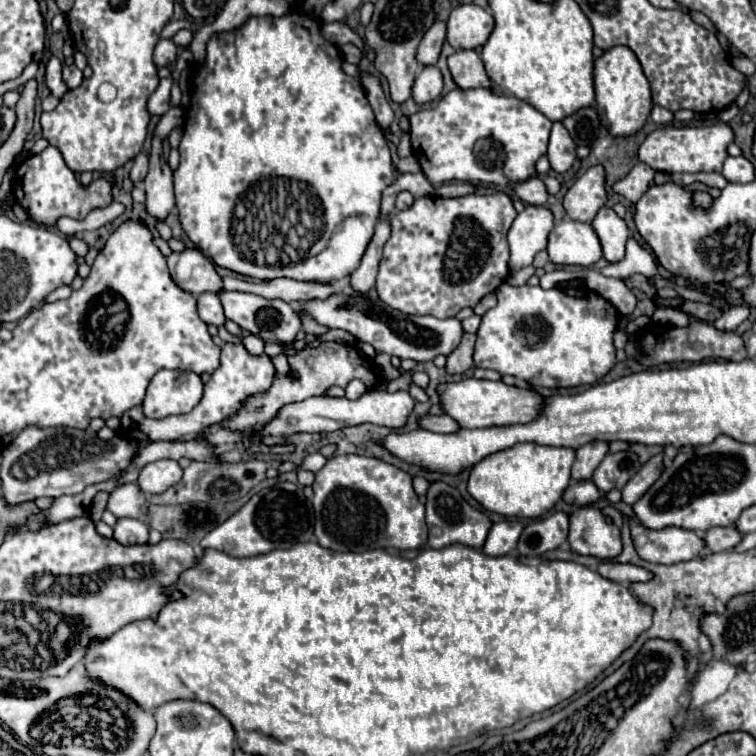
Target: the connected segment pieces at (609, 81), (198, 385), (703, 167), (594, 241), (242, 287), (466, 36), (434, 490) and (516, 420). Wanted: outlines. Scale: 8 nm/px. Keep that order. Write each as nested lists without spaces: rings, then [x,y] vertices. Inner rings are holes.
[[[611,47],[599,59],[595,59],[595,107],[605,111],[609,133],[613,137],[629,137],[643,129],[647,117],[651,115],[651,91],[647,77],[643,75],[641,63],[629,47]]]
[[[161,369],[155,373],[143,399],[143,413],[153,419],[189,413],[203,397],[203,381],[191,371]]]
[[[721,123],[713,127],[661,127],[647,135],[639,147],[639,161],[647,163],[655,171],[665,173],[699,173],[699,171],[721,171],[727,157],[727,145],[733,141],[733,131]]]
[[[565,219],[553,227],[547,253],[555,265],[591,267],[601,259],[601,245],[589,223]]]
[[[223,277],[223,287],[227,291],[245,291],[245,293],[255,293],[265,299],[281,299],[287,303],[303,303],[303,301],[313,301],[313,299],[327,299],[331,293],[335,293],[333,285],[323,285],[315,281],[295,281],[295,279],[271,279],[271,281],[261,281],[261,283],[247,283],[235,277]]]
[[[459,5],[447,19],[447,43],[453,49],[481,47],[493,31],[493,17],[479,5]]]
[[[431,481],[429,483],[427,501],[425,501],[425,521],[427,521],[427,527],[429,527],[427,545],[433,547],[433,549],[441,549],[441,547],[447,547],[451,543],[481,549],[483,543],[485,543],[485,537],[487,537],[487,531],[491,527],[491,521],[483,513],[473,509],[461,497],[461,493],[455,487],[447,485],[445,481]]]
[[[463,379],[459,383],[447,383],[439,387],[441,407],[447,415],[457,419],[465,429],[487,429],[491,425],[525,425],[539,417],[539,393],[533,389],[519,389],[501,381],[487,379]]]

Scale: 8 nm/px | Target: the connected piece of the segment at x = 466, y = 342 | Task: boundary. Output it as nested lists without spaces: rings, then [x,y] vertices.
[[[465,333],[459,347],[447,355],[447,373],[465,373],[469,367],[473,367],[473,345],[475,345],[475,335],[471,333]]]

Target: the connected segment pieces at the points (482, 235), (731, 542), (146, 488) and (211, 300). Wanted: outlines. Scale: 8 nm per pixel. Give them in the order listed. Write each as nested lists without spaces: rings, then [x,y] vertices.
[[[471,193],[455,199],[443,197],[415,199],[415,203],[409,209],[399,211],[389,219],[391,237],[383,247],[383,257],[375,283],[379,299],[401,313],[433,315],[437,319],[453,317],[463,307],[475,307],[481,297],[493,293],[509,277],[507,229],[511,227],[515,217],[517,211],[505,193],[493,195]]]
[[[711,527],[703,533],[703,543],[711,553],[733,549],[741,541],[741,535],[735,527]]]
[[[159,459],[147,463],[139,473],[139,487],[143,493],[163,493],[167,487],[181,481],[183,469],[173,459]]]
[[[215,293],[197,295],[197,313],[207,325],[217,325],[219,327],[219,325],[225,323],[223,307],[221,307],[221,301]]]

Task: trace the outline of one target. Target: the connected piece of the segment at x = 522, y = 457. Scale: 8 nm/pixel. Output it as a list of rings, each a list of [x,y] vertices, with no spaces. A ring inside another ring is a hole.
[[[531,443],[513,445],[511,449],[503,449],[503,453],[483,457],[483,461],[479,461],[479,465],[475,465],[469,473],[467,491],[487,511],[505,517],[533,519],[547,513],[561,499],[571,479],[573,461],[575,451],[569,447],[545,447]]]

